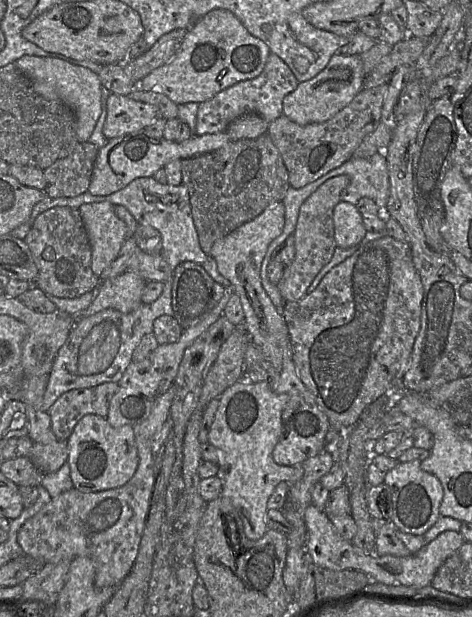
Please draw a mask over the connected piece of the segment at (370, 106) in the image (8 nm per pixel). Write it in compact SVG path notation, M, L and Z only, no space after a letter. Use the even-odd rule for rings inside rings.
M388 83L362 88L347 106L325 122L299 125L281 115L269 123L267 134L281 155L289 185L302 188L348 161L363 139L379 125L387 91Z

